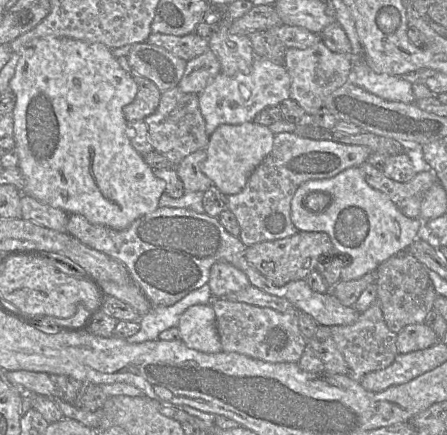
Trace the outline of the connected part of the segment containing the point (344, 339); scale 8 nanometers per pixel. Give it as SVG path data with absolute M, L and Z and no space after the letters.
M378 301L360 313L353 324L330 326L330 330L336 347L348 366L348 375L357 382L361 383L363 377L370 372L390 366L398 354L397 334L388 329Z

